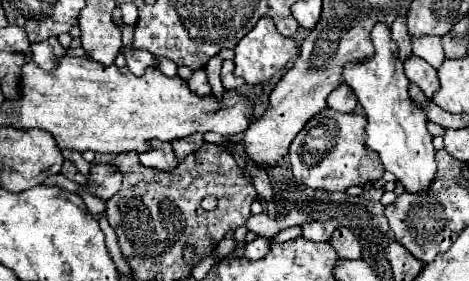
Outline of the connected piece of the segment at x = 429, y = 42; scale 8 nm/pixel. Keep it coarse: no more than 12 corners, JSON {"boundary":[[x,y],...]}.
{"boundary":[[438,36],[412,38],[414,56],[432,68],[444,62],[442,40]]}

